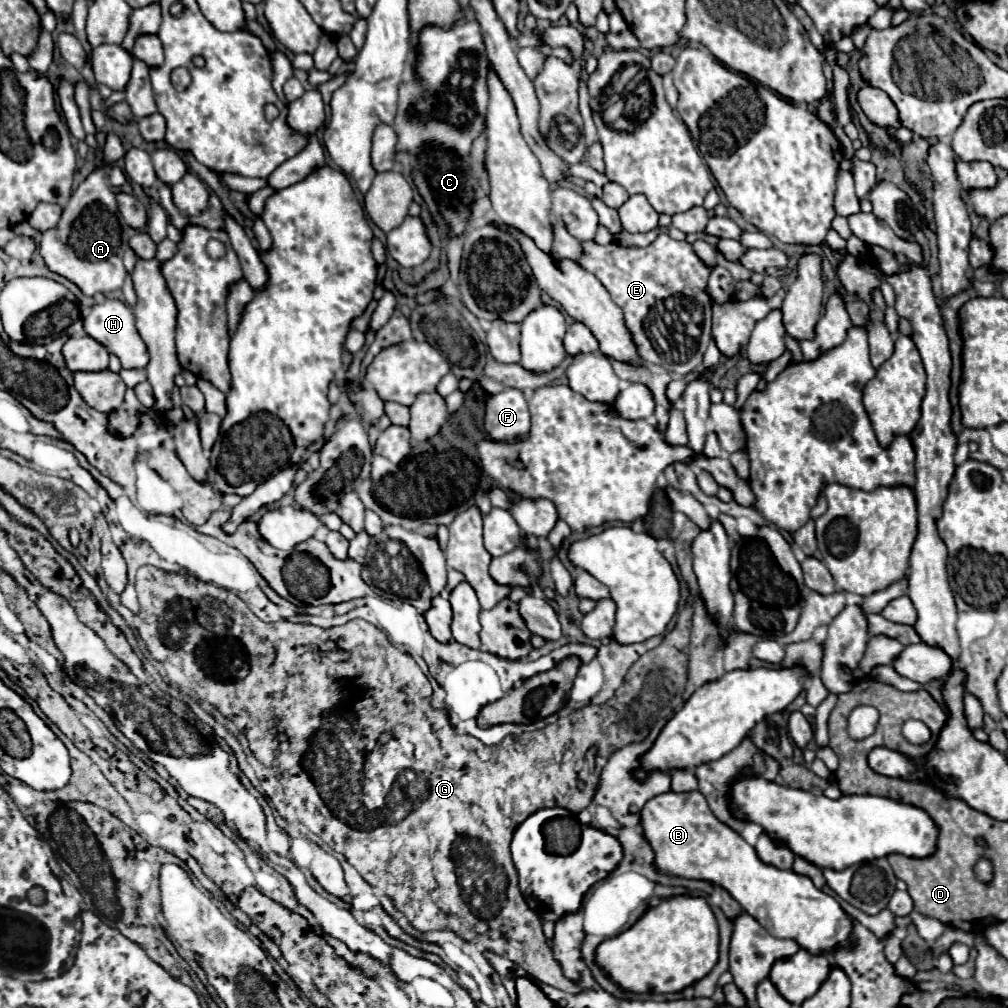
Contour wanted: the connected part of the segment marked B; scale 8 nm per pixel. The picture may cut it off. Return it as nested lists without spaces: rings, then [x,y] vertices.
[[[668,791],[650,799],[640,811],[640,825],[644,839],[654,851],[654,867],[658,873],[708,881],[726,889],[768,933],[780,939],[794,939],[810,953],[826,953],[850,943],[852,921],[838,901],[816,889],[804,875],[764,865],[756,857],[754,847],[714,817],[700,791]]]

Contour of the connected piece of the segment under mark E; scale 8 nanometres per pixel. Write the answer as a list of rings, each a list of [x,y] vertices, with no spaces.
[[[660,233],[654,243],[640,249],[626,249],[618,243],[598,245],[594,241],[586,241],[584,253],[580,257],[580,265],[594,273],[602,285],[612,295],[614,303],[624,311],[626,325],[640,349],[640,357],[648,363],[660,365],[668,371],[686,375],[702,365],[702,357],[710,343],[710,327],[712,327],[712,303],[706,293],[710,269],[698,259],[692,245],[688,241],[676,241],[668,233]]]

